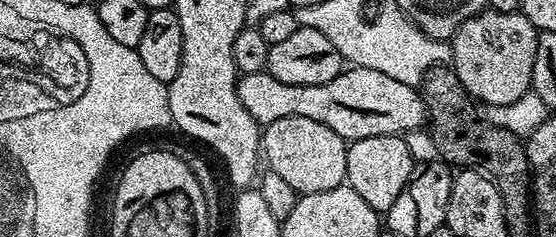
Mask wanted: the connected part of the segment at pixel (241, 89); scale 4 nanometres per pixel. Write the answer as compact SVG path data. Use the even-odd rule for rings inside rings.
M364 66L344 69L342 74L329 80L329 84L281 84L272 74L253 72L242 75L235 87L241 104L245 104L245 112L249 112L255 122L266 124L289 116L305 116L317 120L317 124L325 124L325 128L333 128L333 132L348 143L369 136L406 136L420 129L427 118L422 93L416 87L401 84L401 80L385 76L385 72L373 72L373 68Z

